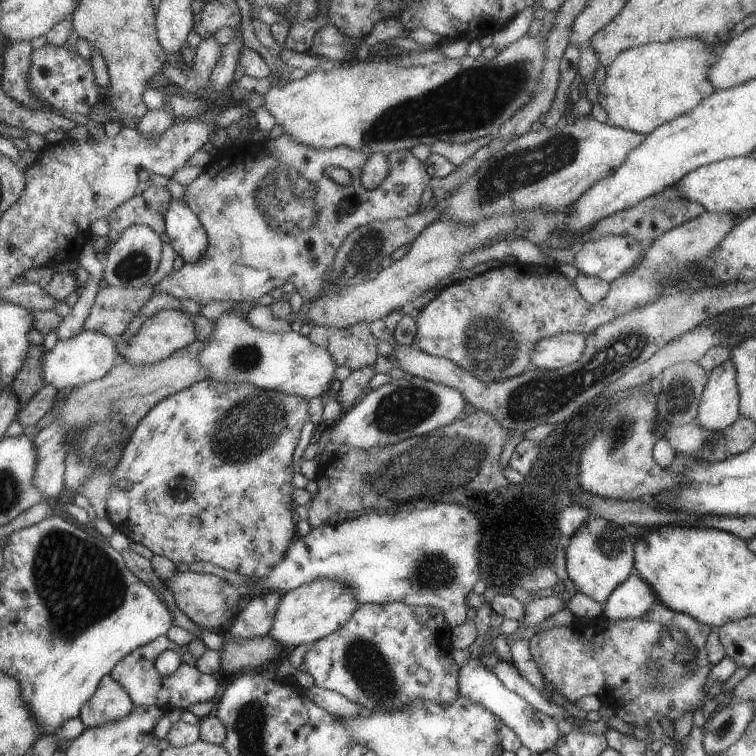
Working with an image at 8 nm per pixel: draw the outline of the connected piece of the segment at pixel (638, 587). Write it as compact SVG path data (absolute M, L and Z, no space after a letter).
M634 572L613 590L608 600L599 606L597 611L602 618L629 620L647 614L655 602L658 600L653 588Z

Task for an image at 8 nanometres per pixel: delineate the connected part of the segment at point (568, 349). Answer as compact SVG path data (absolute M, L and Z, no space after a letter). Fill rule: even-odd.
M557 333L551 338L542 338L535 345L530 368L555 370L570 365L582 356L586 340L581 333Z

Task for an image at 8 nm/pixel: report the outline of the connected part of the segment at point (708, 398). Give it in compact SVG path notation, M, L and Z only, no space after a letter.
M727 359L709 372L694 423L709 433L720 433L738 420L738 381L734 362Z

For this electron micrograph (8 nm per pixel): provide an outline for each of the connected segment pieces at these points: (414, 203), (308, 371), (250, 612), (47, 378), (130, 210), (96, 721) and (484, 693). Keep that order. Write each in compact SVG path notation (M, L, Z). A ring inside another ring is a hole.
M284 133L275 140L267 141L266 143L268 146L260 155L259 150L249 150L249 148L255 148L255 144L253 144L253 146L251 146L251 144L249 144L249 146L247 146L248 144L244 144L241 148L237 148L237 150L234 150L233 147L229 147L222 154L214 156L208 165L202 168L201 174L199 174L195 180L191 180L191 182L183 188L184 203L189 207L189 210L194 211L199 222L202 223L202 226L205 228L209 246L204 257L199 258L195 264L184 262L179 270L172 269L161 282L157 282L157 284L153 286L154 294L165 292L165 294L169 294L169 296L173 296L173 298L177 300L193 300L193 302L196 302L198 305L205 302L225 302L227 300L231 300L231 302L256 303L263 294L267 294L270 290L273 290L273 288L281 287L282 284L288 282L291 286L293 285L295 291L300 294L303 300L311 301L315 296L323 294L321 292L323 286L325 286L323 278L326 277L326 272L330 268L331 262L334 261L335 254L338 252L338 249L341 248L342 242L345 240L347 234L351 233L351 230L374 220L384 221L392 218L409 217L410 214L415 213L421 208L421 205L425 203L430 184L430 176L427 174L423 162L413 156L411 151L394 151L393 153L387 154L387 162L390 162L389 172L380 182L379 186L375 186L375 188L371 189L364 187L361 182L362 169L366 166L366 162L370 158L369 155L363 154L362 151L353 150L345 146L335 146L321 150L321 148L305 146L305 144L301 142L295 142L291 139L291 136ZM329 166L347 170L351 176L350 183L340 185L335 183L328 176L325 176L324 170ZM400 184L403 185L402 191L400 193L394 192L394 187Z
M223 311L213 320L213 330L204 340L199 363L207 368L208 380L215 382L249 382L251 386L275 390L281 394L313 398L327 388L335 362L307 337L291 329L282 333L257 330L239 311Z
M271 590L271 592L263 592L261 596L249 599L243 610L240 610L238 616L231 621L227 632L224 633L231 634L233 638L245 640L267 636L281 596L283 596L283 592Z
M81 331L67 340L56 340L51 350L45 350L45 356L41 357L39 374L45 385L52 386L57 391L61 388L73 389L105 376L118 363L118 357L116 338L103 332Z
M151 183L143 192L135 194L135 198L116 206L104 218L108 224L109 243L117 240L127 226L135 224L145 224L157 234L164 232L167 202L171 202L167 188Z
M108 673L98 682L93 696L82 705L78 714L84 727L103 726L125 718L134 708L130 695Z
M469 658L463 666L458 667L458 696L469 698L475 704L486 707L491 714L495 714L500 722L518 736L522 746L528 748L530 752L541 753L551 748L559 736L563 736L557 730L557 718L549 717L529 705L514 691L508 690L490 669L481 664L478 658Z

